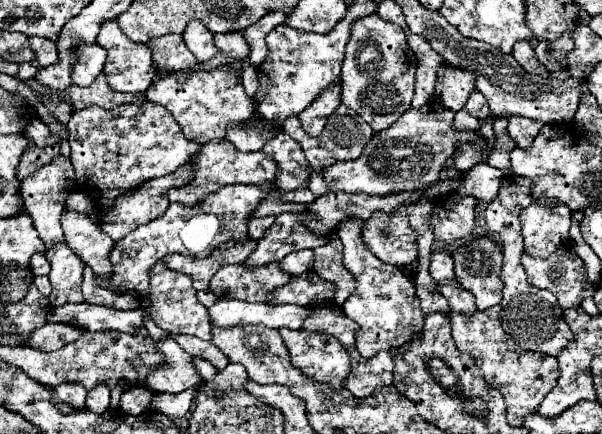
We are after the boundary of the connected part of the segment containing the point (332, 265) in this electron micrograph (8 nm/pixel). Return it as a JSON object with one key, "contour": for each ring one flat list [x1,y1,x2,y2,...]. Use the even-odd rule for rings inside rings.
{"contour":[[332,238,328,244,314,250,314,270,324,280,336,286,336,304,342,306,344,300,356,288,354,276,342,264,342,244,338,238]]}

